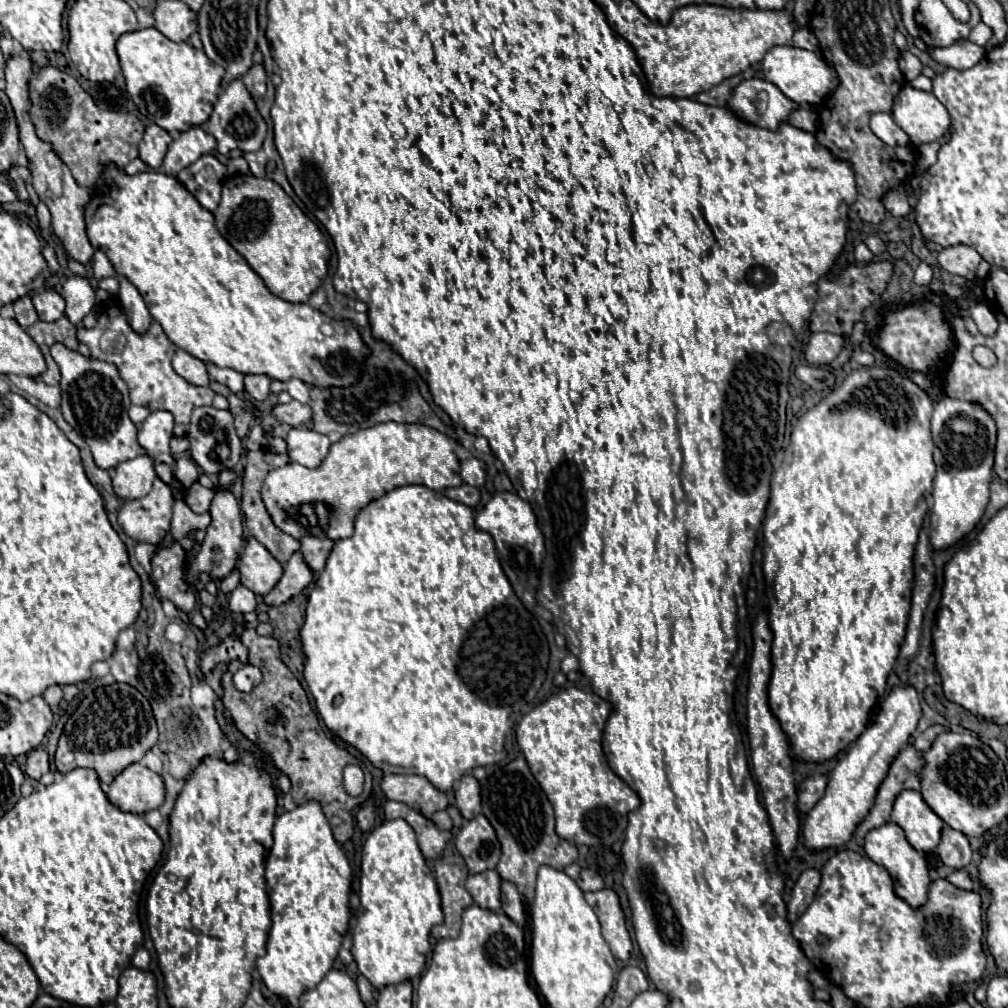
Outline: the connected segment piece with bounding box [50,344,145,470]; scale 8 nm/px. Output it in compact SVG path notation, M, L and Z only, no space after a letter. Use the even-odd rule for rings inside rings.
M52 344L50 354L62 374L60 378L62 416L80 436L84 436L84 440L92 450L96 466L102 470L110 470L122 464L124 460L145 454L136 440L136 426L128 416L130 396L126 384L122 382L122 378L118 378L118 370L114 370L114 366L110 366L108 362L96 358L84 358L80 352L66 350L66 346L62 344ZM84 376L102 376L102 378L84 378Z

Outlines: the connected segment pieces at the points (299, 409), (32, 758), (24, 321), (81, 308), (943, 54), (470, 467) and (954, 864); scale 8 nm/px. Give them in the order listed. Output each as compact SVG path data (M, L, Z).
M296 400L288 402L288 404L276 404L272 410L272 416L282 422L282 424L290 424L290 426L298 426L298 424L308 424L312 418L312 410L306 404L300 404Z
M32 750L28 752L28 762L26 762L26 776L38 780L42 774L46 774L50 770L50 762L48 762L48 754L46 750Z
M22 296L22 298L18 298L18 300L14 302L14 314L16 314L16 316L14 316L16 322L18 322L22 328L32 326L32 324L38 320L30 296Z
M70 276L62 286L62 296L66 300L66 318L74 326L82 326L82 318L90 314L96 304L96 292L90 282L82 276Z
M958 40L956 44L946 48L928 48L928 54L932 60L946 68L966 70L980 62L980 58L984 56L984 48L970 40Z
M466 458L466 460L460 460L460 476L470 486L482 486L486 480L486 468L480 460Z
M944 826L942 840L940 840L936 852L938 852L940 860L948 868L954 868L954 870L968 866L970 858L972 858L972 848L968 844L968 838L962 832L952 830L950 826Z

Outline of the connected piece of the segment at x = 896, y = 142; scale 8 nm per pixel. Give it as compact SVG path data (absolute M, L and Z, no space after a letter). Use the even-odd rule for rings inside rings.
M884 112L874 114L870 118L870 128L888 146L910 146L912 144L910 136L892 120L890 114L884 114Z

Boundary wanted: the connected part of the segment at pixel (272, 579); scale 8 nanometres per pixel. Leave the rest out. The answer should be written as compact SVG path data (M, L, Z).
M248 536L248 542L238 560L238 572L240 584L244 584L254 594L264 596L282 576L282 564L256 538Z

